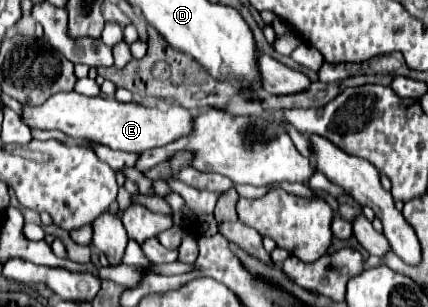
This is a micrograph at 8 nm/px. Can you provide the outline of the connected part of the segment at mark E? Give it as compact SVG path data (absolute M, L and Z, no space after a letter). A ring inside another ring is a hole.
M56 93L40 107L24 107L22 121L28 127L38 129L60 129L72 139L88 139L104 143L112 149L142 153L146 149L164 147L184 135L192 133L194 115L180 105L140 105L140 103L118 103L108 97L86 97L80 93Z

